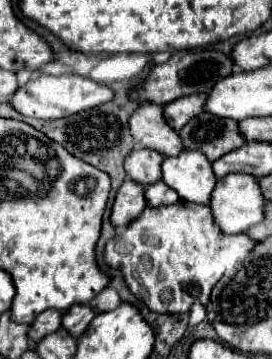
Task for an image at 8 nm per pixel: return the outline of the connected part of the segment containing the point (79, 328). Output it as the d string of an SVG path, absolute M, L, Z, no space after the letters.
M74 304L62 316L62 328L66 328L74 338L80 338L84 334L84 330L90 326L92 318L94 318L94 310L90 306Z

